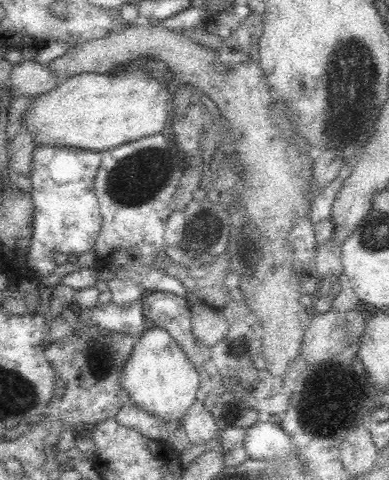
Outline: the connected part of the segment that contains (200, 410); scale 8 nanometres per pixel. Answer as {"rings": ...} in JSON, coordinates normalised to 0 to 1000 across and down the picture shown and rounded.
{"rings":[[[501,833],[468,873],[465,892],[476,894],[488,929],[532,925],[555,910],[560,892],[542,856],[527,850],[522,838]]]}

